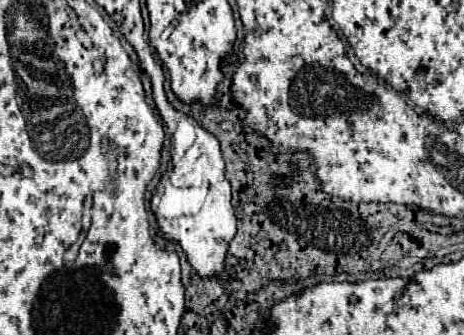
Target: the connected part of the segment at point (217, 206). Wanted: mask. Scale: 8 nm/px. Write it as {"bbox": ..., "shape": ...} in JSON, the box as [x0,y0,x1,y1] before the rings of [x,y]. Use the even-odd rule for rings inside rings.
{"bbox":[152,133,236,277],"shape":[[[210,133],[210,139],[204,143],[192,145],[186,153],[186,161],[172,165],[172,169],[162,177],[156,195],[152,197],[152,211],[158,213],[158,203],[160,197],[164,193],[166,183],[174,185],[174,187],[206,187],[208,195],[206,201],[200,209],[198,215],[194,217],[182,217],[182,219],[160,219],[158,227],[162,231],[162,235],[170,241],[178,241],[178,245],[182,247],[182,251],[186,253],[188,263],[192,265],[192,269],[200,275],[200,277],[216,277],[224,271],[224,257],[228,251],[228,243],[234,239],[236,235],[236,211],[232,206],[232,195],[230,195],[230,183],[224,177],[224,161],[222,161],[222,151],[220,151],[220,143],[218,139]]]}

